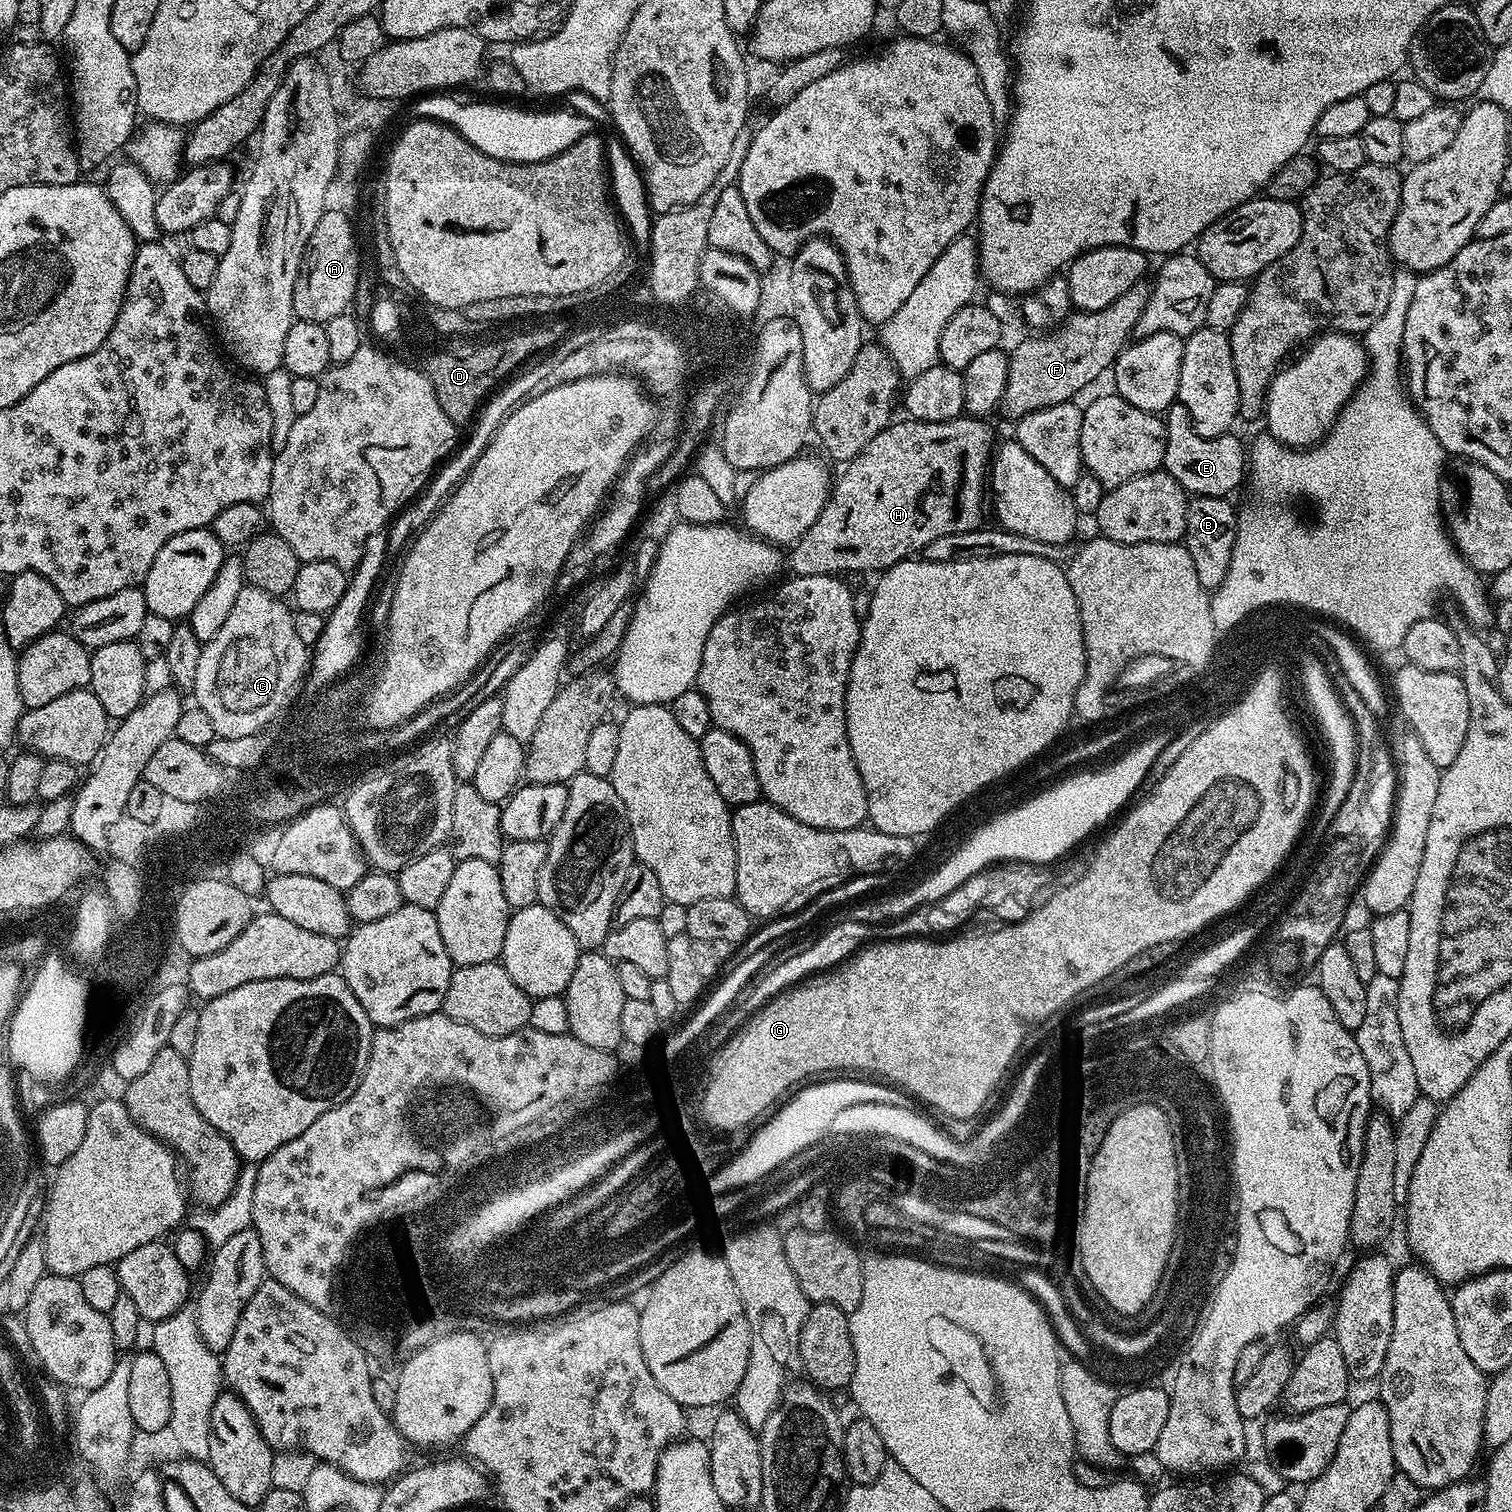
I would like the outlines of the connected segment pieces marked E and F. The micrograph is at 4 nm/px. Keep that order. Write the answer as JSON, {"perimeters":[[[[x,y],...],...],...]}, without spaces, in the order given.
{"perimeters":[[[[1178,402],[1169,406],[1163,417],[1166,426],[1166,454],[1163,471],[1170,473],[1174,482],[1192,496],[1231,497],[1232,491],[1246,480],[1246,444],[1236,434],[1218,438],[1202,438],[1186,414],[1186,406]]],[[[1144,282],[1130,286],[1122,298],[1110,302],[1110,306],[1103,310],[1073,311],[1055,330],[1032,334],[1029,340],[1011,349],[1002,412],[1004,410],[1011,418],[1019,418],[1039,408],[1075,401],[1076,395],[1087,384],[1094,383],[1103,372],[1105,375],[1120,357],[1120,351],[1135,331],[1142,310],[1146,310],[1149,291],[1149,285]]]]}

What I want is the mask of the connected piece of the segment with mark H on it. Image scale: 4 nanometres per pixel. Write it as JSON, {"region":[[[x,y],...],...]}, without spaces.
{"region":[[[961,414],[946,422],[922,422],[911,418],[903,419],[897,419],[878,434],[874,434],[874,438],[870,438],[870,442],[866,442],[862,451],[853,460],[847,461],[843,465],[844,473],[837,480],[835,477],[828,493],[828,501],[824,503],[822,514],[818,514],[814,526],[810,526],[810,530],[806,530],[806,534],[802,534],[802,538],[791,545],[789,552],[792,553],[789,556],[787,553],[787,567],[789,564],[795,575],[834,576],[845,574],[844,572],[873,572],[873,574],[879,574],[885,568],[893,568],[898,562],[923,553],[924,547],[930,542],[934,542],[934,538],[942,538],[942,534],[954,534],[962,530],[974,530],[981,527],[980,507],[984,504],[984,492],[986,496],[986,469],[989,467],[990,457],[994,451],[992,428],[987,424],[989,421],[967,414]]]}

